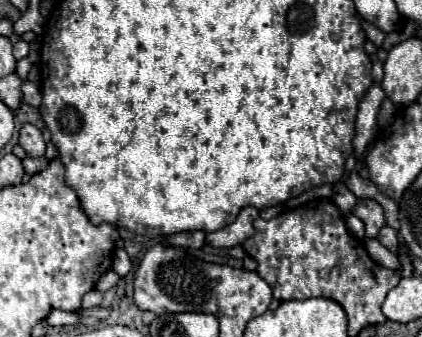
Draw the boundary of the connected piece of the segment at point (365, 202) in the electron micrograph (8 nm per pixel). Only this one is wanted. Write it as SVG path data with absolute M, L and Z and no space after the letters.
M359 198L355 208L353 208L353 214L363 220L369 238L375 238L379 228L385 224L383 208L375 200L371 200L371 198Z

